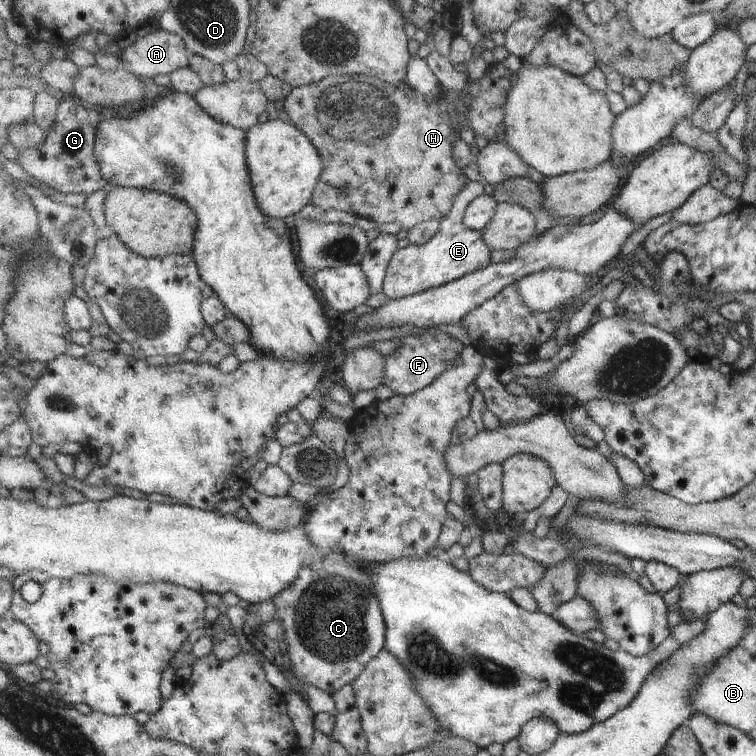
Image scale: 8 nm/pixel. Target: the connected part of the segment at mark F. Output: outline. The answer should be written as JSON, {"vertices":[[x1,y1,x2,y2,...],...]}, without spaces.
{"vertices":[[441,328,424,329,421,336,406,336,401,338,400,342,401,346,385,357,387,366,385,385,388,386,395,395,403,396,417,394,420,390,431,386,449,366,456,364,459,357,463,357,464,348,466,347,461,340,454,338,451,334,447,334,447,332,441,330]]}

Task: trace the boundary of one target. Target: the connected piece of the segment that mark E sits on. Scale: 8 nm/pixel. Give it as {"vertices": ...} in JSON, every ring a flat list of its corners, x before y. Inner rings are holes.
{"vertices":[[469,181,459,194,451,214,440,220,440,229,431,242,423,246,410,244,395,251,395,256,389,263,387,276,384,282,384,294,393,300,419,294,420,292,437,288,450,282,459,280,471,272,487,268,491,262,490,245,483,240,482,231,469,228,464,220,466,210,478,196,485,195,485,186,482,182]]}

